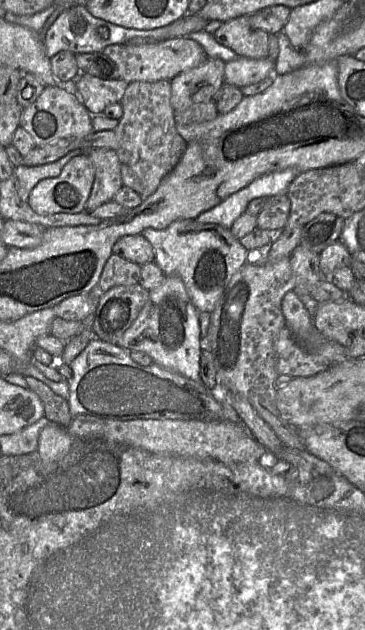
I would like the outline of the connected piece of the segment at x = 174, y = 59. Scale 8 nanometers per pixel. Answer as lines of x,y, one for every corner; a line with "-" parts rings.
176,37
162,42
114,44
107,46
102,53
115,62
120,79
128,84
136,81
170,81
180,73
195,68
208,59
204,49
188,37

